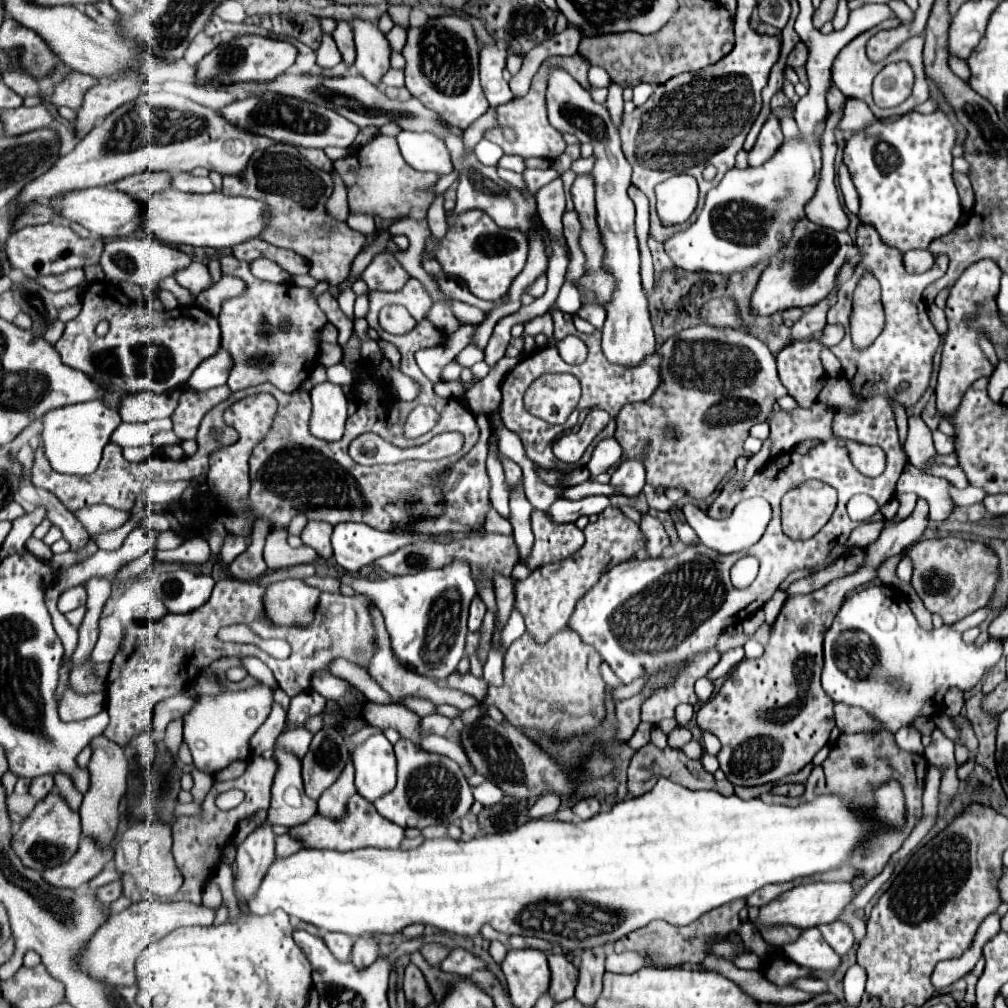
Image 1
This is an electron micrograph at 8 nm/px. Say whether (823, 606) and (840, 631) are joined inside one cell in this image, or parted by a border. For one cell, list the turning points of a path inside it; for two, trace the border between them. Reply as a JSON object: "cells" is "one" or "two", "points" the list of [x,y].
{"cells":"two","points":[[821,682],[821,672],[824,664],[823,642],[826,631],[832,626],[838,611],[842,608],[842,603],[854,591],[874,583]]}

